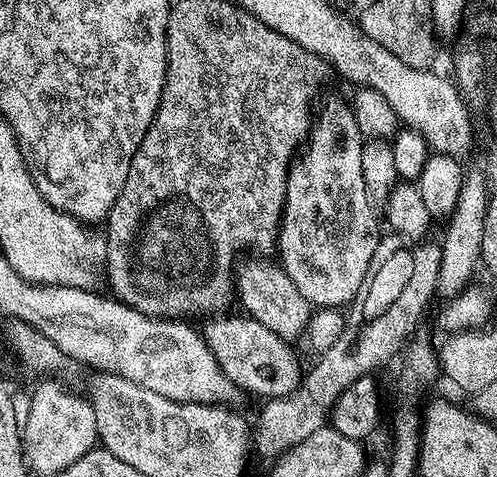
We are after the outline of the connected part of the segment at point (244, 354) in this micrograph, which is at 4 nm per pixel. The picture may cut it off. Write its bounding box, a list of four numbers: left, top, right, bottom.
[202,316,302,400]

